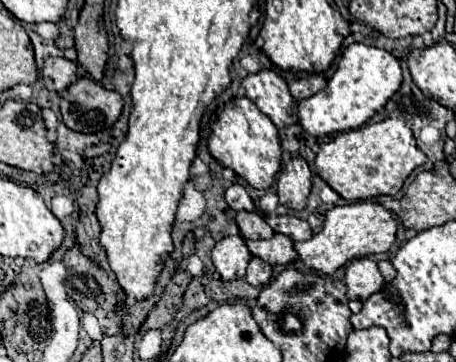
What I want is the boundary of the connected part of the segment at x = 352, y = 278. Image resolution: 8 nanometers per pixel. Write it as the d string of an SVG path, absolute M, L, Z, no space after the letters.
M360 257L354 259L346 265L346 277L344 277L346 285L348 285L348 299L358 299L358 301L350 301L350 311L358 313L362 309L364 299L368 299L372 293L380 291L384 287L384 277L378 271L378 263L368 259L368 257Z

